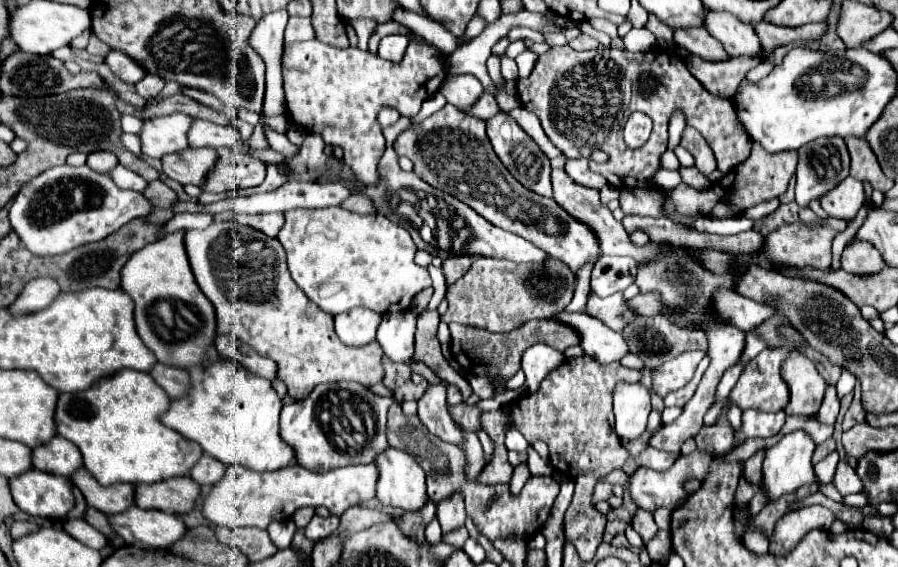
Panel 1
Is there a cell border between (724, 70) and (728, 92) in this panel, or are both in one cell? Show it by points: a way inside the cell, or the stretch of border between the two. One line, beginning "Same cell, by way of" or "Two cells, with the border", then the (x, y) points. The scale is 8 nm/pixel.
Same cell, by way of (728, 81)

